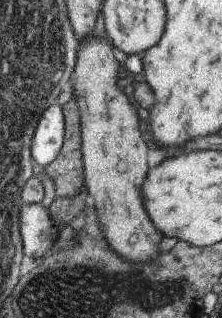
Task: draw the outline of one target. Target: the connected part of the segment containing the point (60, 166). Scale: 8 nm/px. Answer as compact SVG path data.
M71 100L65 106L64 123L67 132L60 155L45 167L45 172L56 184L56 197L69 196L69 190L77 192L83 184L84 162L81 160L81 124L77 102Z

